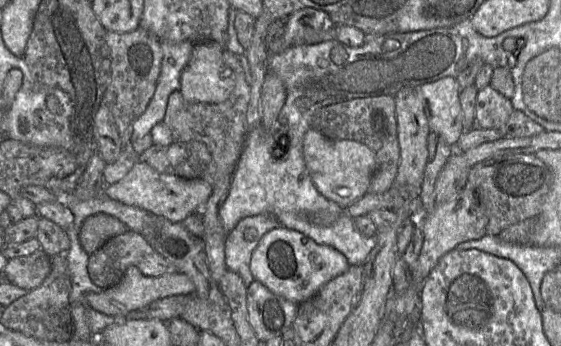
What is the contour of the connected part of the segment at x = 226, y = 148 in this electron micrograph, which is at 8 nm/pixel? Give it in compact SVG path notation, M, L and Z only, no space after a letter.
M224 49L223 60L233 71L235 81L234 88L225 101L216 104L188 102L184 100L180 91L175 91L168 98L163 118L163 123L172 132L173 141L199 141L208 147L212 155L212 163L199 178L211 184L212 187L223 178L234 175L236 163L247 136L247 110L250 102L250 85L245 80L239 59Z

